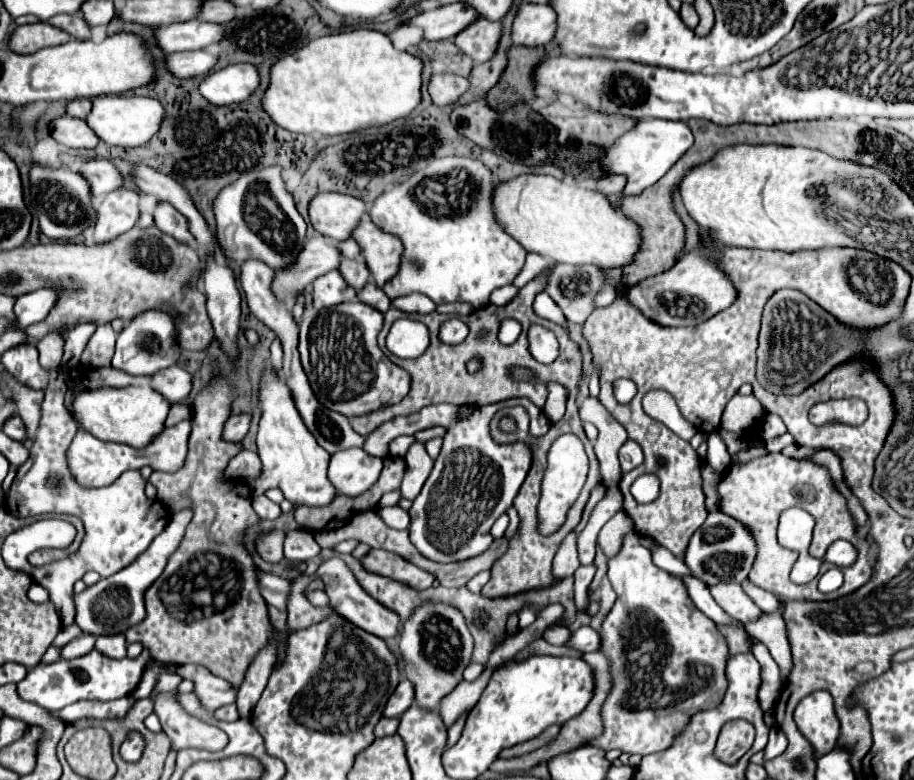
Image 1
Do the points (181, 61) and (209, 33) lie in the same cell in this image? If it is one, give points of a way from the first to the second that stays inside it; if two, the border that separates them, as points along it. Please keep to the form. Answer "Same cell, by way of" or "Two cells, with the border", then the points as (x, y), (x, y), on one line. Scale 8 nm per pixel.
Two cells, with the border (168, 54), (208, 49)

